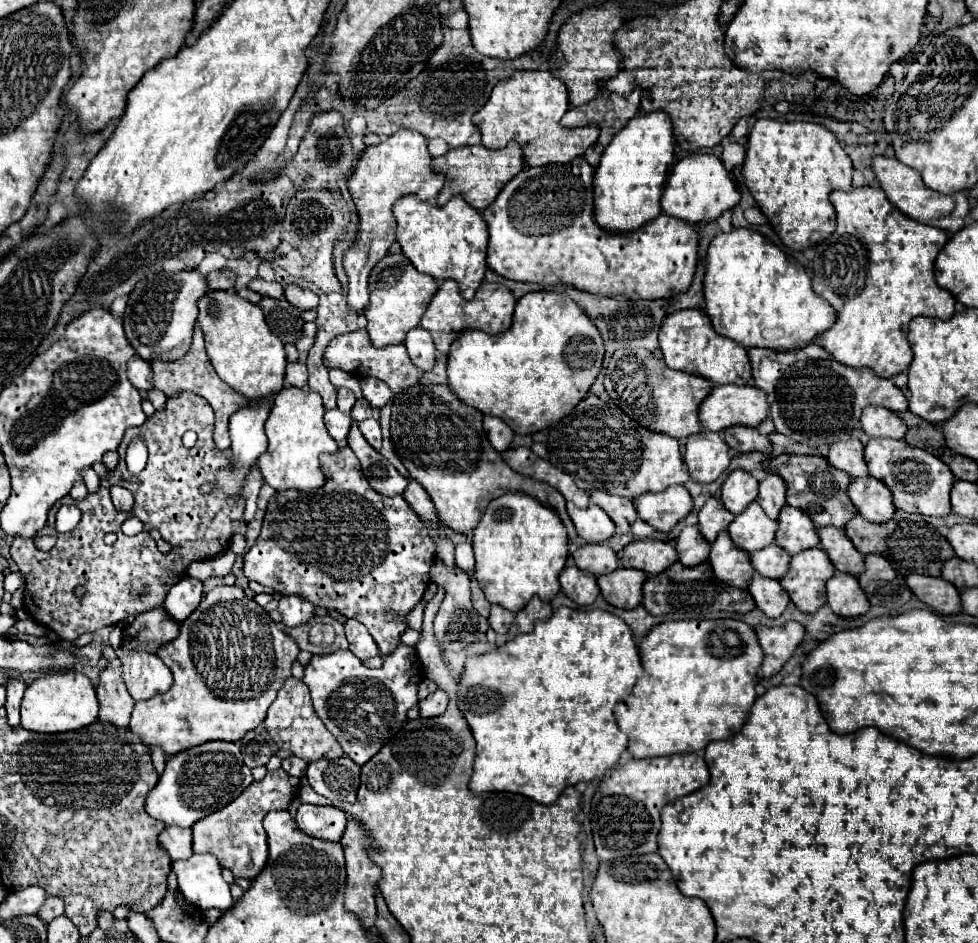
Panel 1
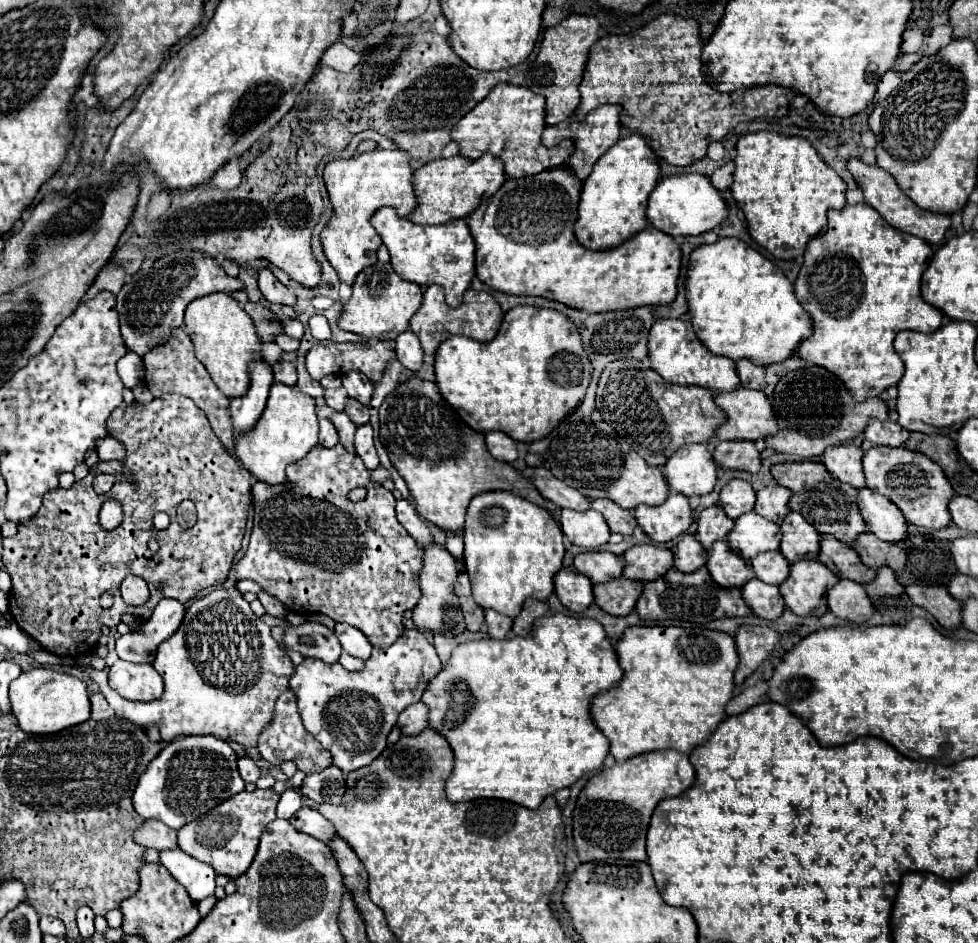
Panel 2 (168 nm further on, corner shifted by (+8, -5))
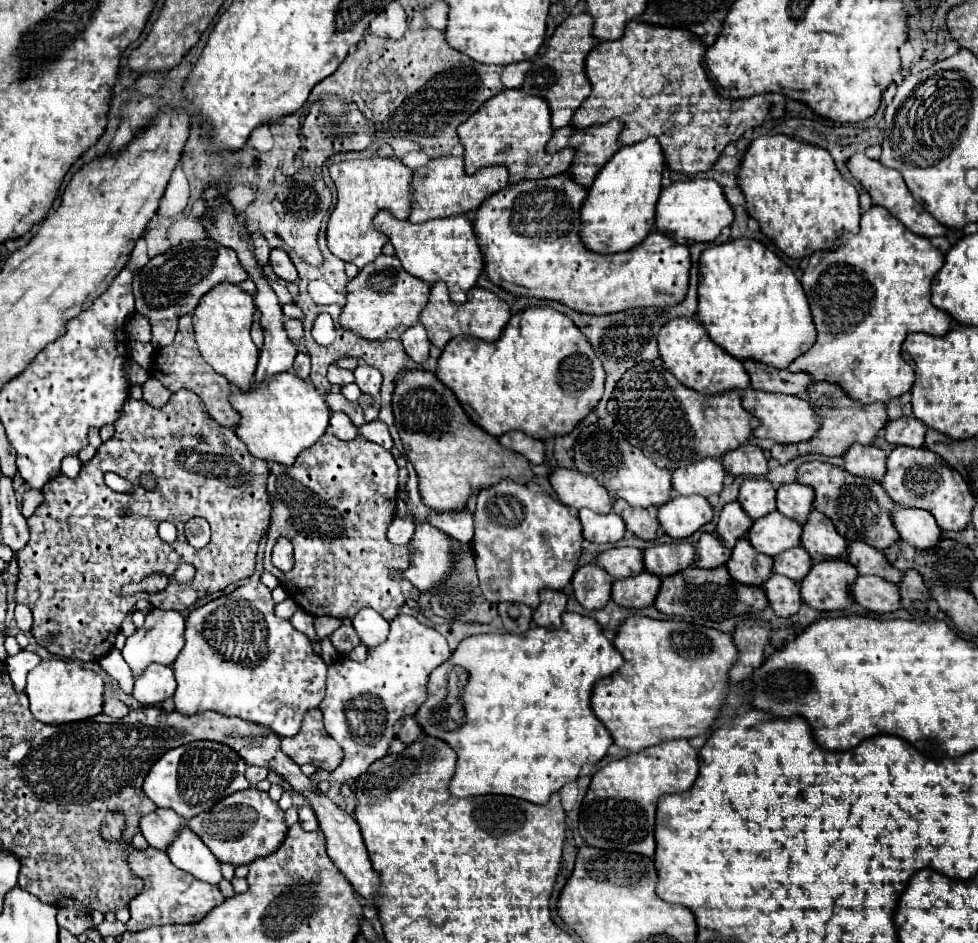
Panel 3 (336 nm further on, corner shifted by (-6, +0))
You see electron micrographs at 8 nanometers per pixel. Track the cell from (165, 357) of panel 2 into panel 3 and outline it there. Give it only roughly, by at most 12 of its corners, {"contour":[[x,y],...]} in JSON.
{"contour":[[192,317],[150,375],[168,391],[194,391],[210,417],[236,427],[232,385],[202,359]]}

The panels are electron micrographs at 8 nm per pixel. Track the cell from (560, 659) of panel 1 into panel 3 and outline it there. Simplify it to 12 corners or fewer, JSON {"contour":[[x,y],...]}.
{"contour":[[596,619],[466,637],[416,711],[454,797],[546,805],[612,745]]}

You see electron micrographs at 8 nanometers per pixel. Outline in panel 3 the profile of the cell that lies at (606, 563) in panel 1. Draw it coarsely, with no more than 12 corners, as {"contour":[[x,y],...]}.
{"contour":[[616,547],[596,563],[622,579],[644,571],[642,551]]}

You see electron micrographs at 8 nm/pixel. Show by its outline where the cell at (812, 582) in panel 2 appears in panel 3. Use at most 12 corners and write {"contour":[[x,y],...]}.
{"contour":[[844,559],[814,563],[800,583],[806,605],[854,603],[858,571]]}

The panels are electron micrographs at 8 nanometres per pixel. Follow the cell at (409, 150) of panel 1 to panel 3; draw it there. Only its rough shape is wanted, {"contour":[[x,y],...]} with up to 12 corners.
{"contour":[[394,157],[334,163],[328,247],[362,269],[390,241],[374,227],[412,211],[412,169]]}

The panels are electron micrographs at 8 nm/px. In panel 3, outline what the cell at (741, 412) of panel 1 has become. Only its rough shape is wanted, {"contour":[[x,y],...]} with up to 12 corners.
{"contour":[[746,389],[742,407],[760,419],[756,439],[808,441],[818,429],[796,395]]}

